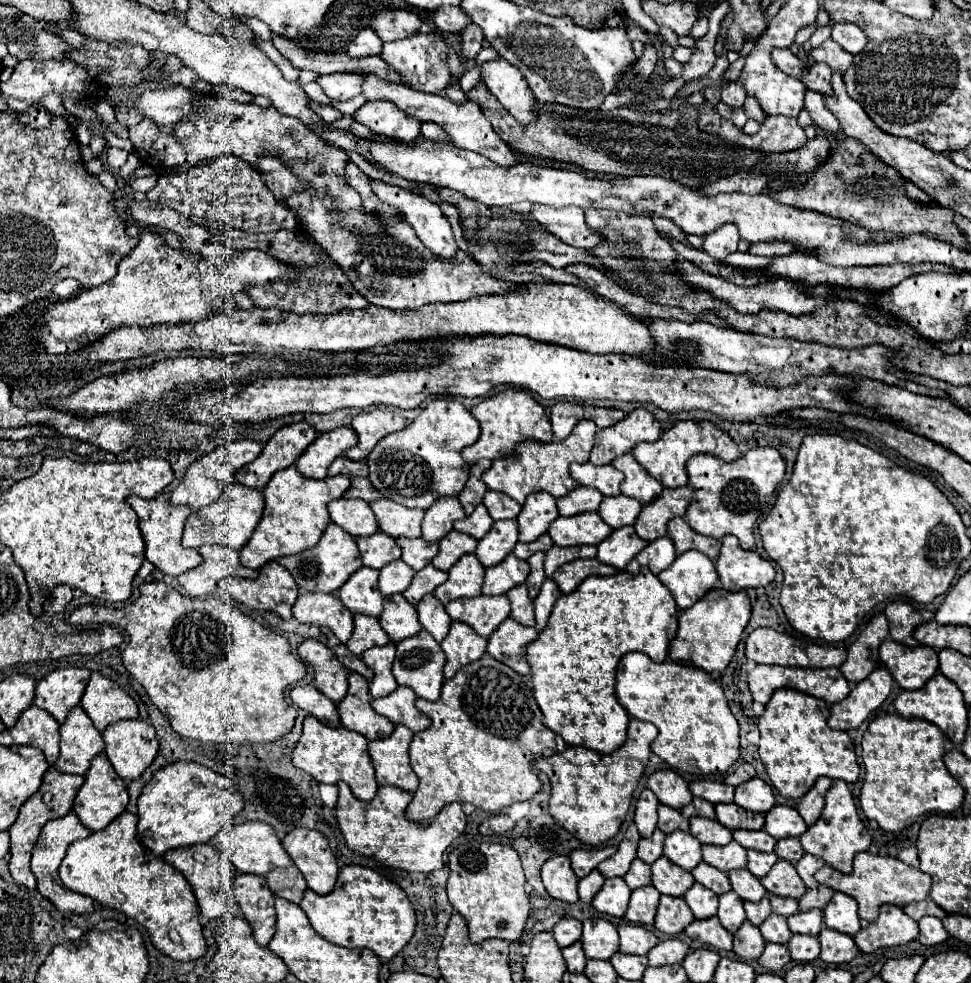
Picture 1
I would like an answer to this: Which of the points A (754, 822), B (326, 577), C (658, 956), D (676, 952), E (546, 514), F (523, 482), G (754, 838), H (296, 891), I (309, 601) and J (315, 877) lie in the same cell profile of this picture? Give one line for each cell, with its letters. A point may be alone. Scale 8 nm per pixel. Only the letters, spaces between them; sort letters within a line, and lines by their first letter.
A
B
C D
E
F
G
H
I
J

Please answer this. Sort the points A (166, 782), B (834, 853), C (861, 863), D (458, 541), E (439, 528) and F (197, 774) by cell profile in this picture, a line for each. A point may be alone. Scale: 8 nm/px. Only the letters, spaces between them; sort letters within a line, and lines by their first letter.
A F
B
C
D
E

